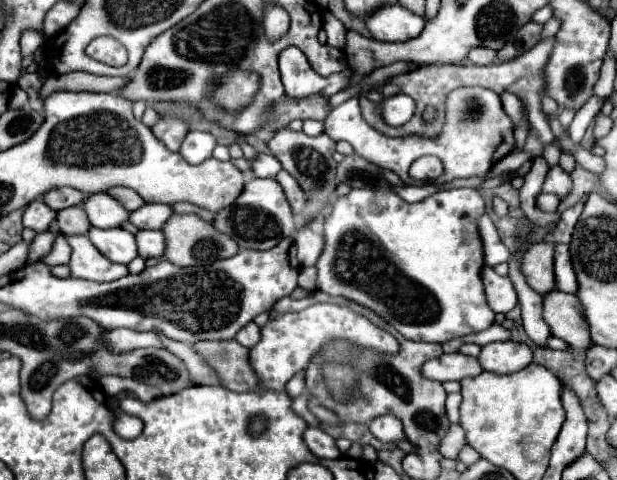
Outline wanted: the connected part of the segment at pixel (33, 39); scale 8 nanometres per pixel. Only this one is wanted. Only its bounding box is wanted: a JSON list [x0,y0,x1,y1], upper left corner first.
[21,30,43,54]

